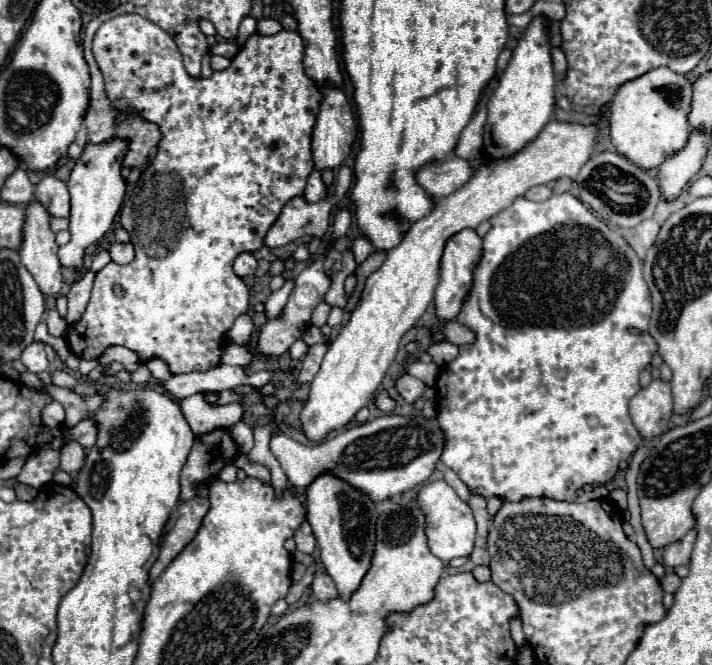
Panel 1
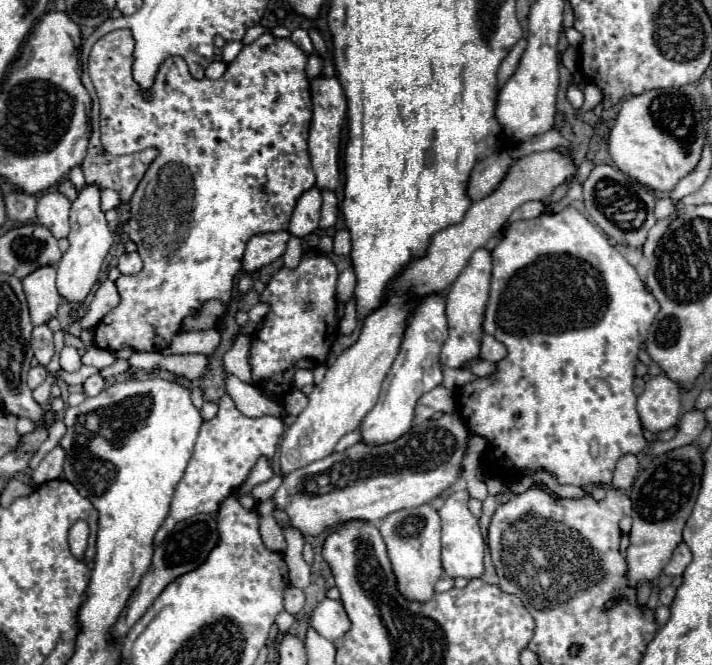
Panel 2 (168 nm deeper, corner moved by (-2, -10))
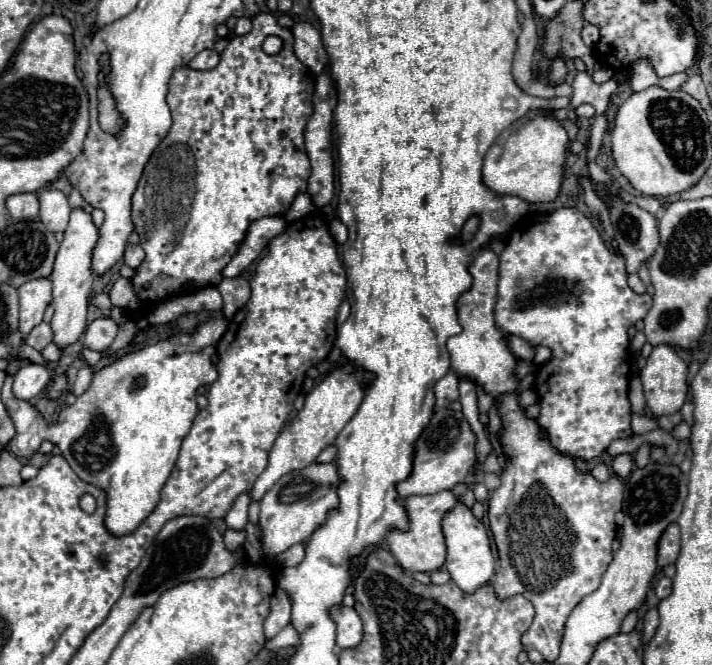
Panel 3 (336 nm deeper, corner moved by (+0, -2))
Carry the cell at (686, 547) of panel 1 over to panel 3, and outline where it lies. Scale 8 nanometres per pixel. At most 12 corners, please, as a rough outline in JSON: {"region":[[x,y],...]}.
{"region":[[677,523],[659,539],[659,567],[675,563],[681,551]]}

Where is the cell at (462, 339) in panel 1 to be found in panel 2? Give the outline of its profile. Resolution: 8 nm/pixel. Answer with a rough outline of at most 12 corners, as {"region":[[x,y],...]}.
{"region":[[483,335],[481,359],[497,363],[507,347],[493,335]]}

